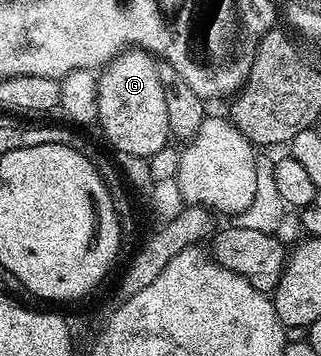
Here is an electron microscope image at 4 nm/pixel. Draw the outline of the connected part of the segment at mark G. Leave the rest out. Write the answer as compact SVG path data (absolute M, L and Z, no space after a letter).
M125 48L100 71L97 78L97 122L105 138L114 146L117 154L128 152L131 156L152 159L168 142L171 142L167 124L167 96L159 80L157 62L152 53L143 49Z

